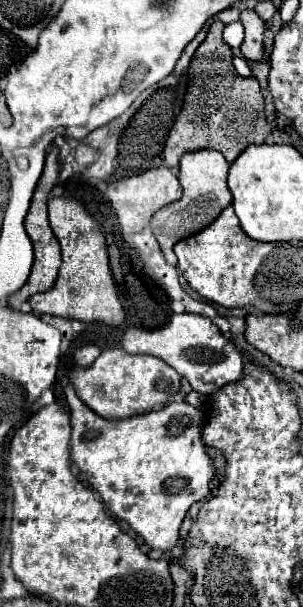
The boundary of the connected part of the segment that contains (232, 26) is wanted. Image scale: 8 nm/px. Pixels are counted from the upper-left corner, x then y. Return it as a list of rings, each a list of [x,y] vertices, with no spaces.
[[[239,21],[225,25],[223,39],[225,39],[225,43],[227,43],[233,51],[239,51],[239,47],[241,47],[241,43],[243,43],[243,35],[245,35],[245,33],[243,33],[243,25],[241,25]]]

